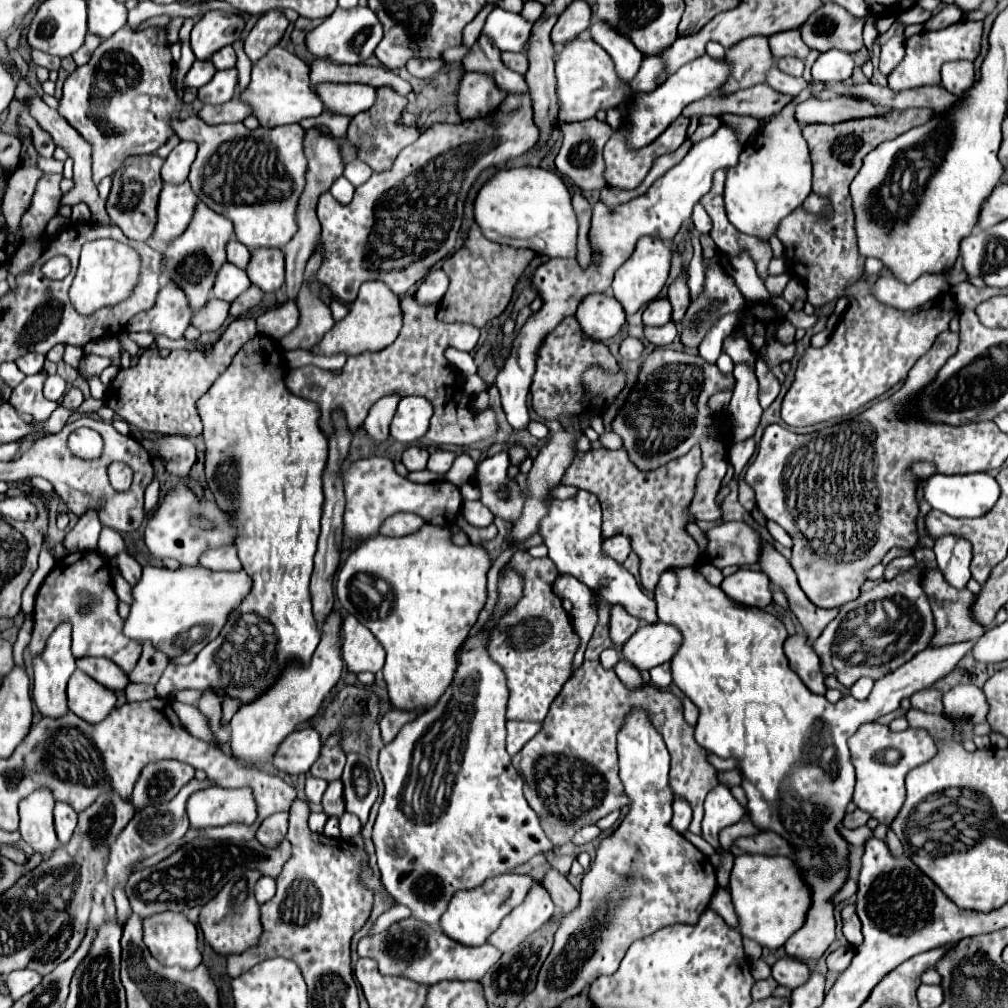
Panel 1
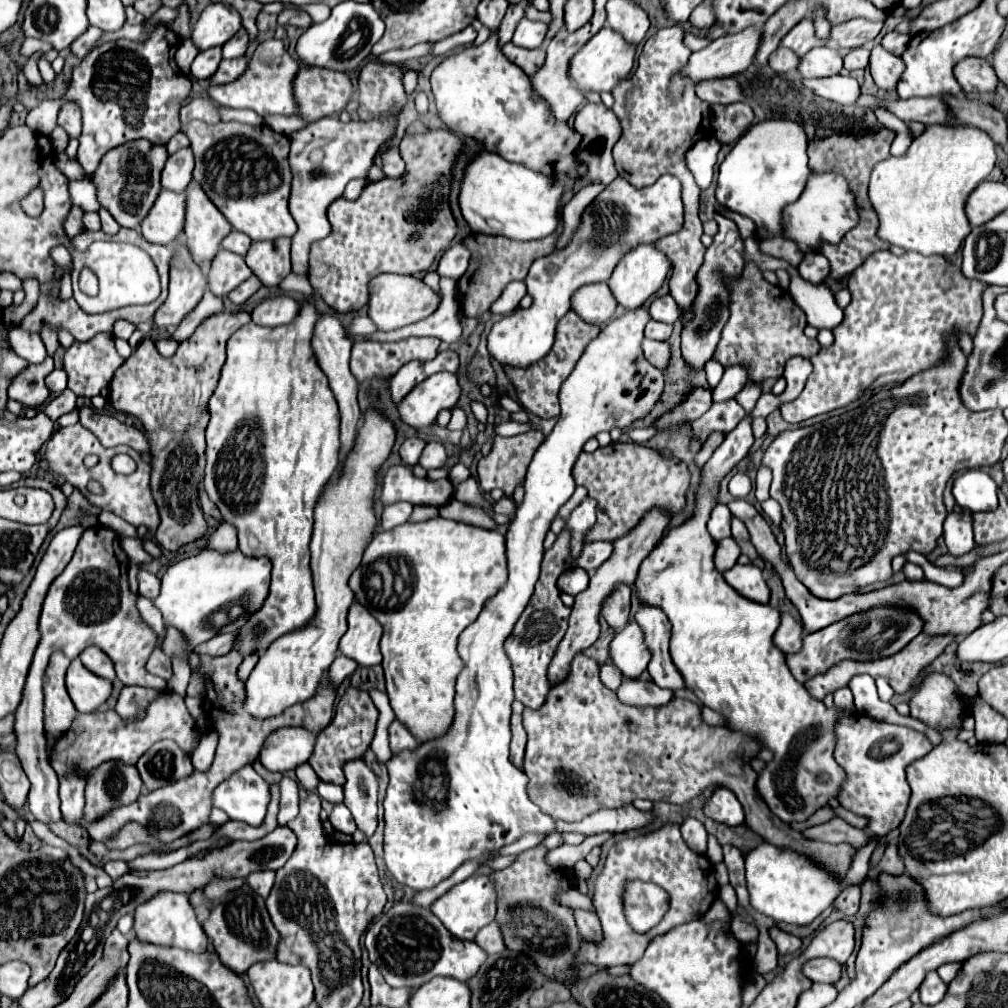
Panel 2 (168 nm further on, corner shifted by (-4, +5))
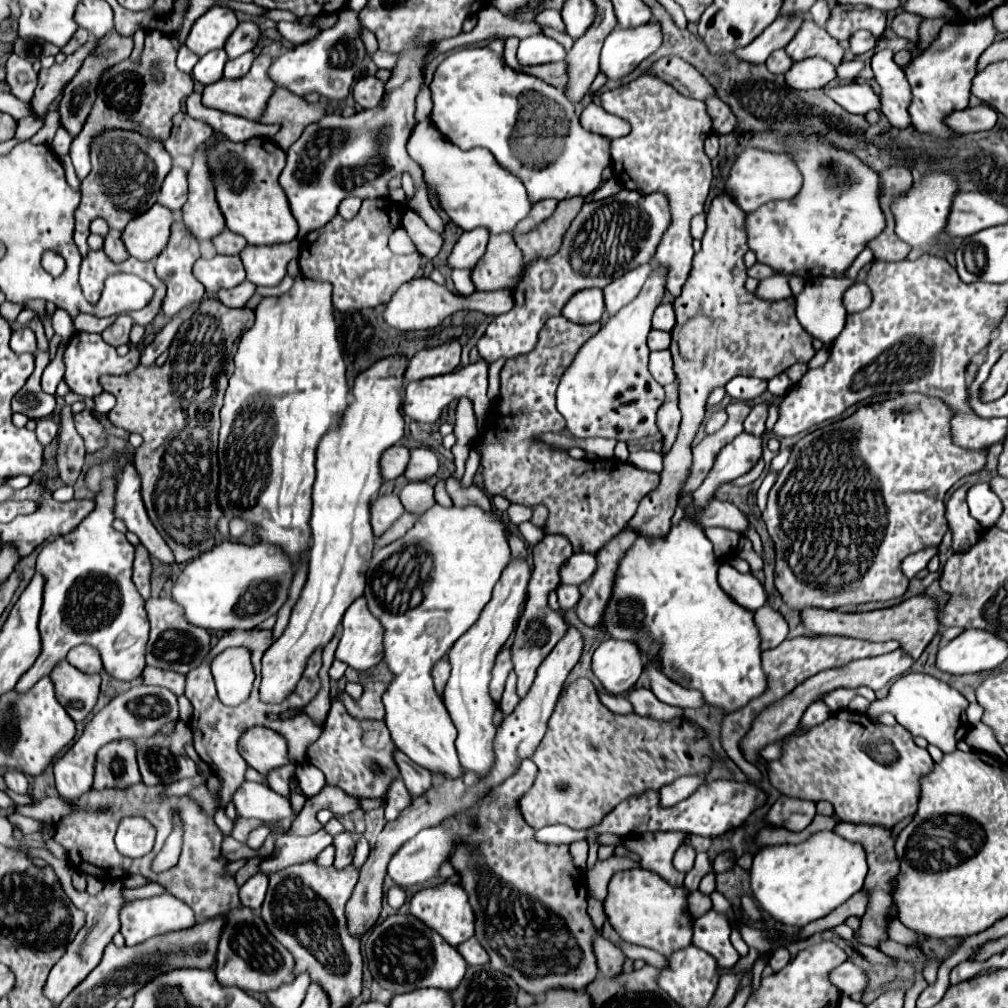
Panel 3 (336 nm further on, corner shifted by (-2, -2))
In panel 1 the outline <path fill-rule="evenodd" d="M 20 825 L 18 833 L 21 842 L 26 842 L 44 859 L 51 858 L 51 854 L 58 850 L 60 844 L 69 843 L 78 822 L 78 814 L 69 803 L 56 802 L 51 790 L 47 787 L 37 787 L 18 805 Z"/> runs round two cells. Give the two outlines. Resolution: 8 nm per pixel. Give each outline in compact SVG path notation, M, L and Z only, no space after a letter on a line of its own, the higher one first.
M42 786L34 789L18 805L21 842L29 844L44 859L51 858L60 845L54 827L55 803L52 791Z
M56 802L54 805L54 827L60 844L69 843L78 822L78 814L69 803Z

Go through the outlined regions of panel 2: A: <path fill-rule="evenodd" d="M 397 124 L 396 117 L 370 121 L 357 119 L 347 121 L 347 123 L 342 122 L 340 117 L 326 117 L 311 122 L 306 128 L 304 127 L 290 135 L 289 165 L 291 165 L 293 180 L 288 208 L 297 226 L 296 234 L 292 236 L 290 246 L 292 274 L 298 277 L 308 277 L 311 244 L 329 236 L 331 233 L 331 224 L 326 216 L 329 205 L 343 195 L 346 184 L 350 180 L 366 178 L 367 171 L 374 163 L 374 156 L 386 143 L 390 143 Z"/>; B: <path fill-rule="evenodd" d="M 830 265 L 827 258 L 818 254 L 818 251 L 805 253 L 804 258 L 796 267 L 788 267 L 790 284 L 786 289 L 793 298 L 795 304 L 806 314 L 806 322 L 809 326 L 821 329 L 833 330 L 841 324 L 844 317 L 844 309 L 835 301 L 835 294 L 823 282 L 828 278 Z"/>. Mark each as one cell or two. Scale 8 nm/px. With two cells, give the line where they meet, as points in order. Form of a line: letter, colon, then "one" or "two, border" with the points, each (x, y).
A: one
B: two, border (796, 267), (797, 272), (807, 281), (815, 284), (822, 283)

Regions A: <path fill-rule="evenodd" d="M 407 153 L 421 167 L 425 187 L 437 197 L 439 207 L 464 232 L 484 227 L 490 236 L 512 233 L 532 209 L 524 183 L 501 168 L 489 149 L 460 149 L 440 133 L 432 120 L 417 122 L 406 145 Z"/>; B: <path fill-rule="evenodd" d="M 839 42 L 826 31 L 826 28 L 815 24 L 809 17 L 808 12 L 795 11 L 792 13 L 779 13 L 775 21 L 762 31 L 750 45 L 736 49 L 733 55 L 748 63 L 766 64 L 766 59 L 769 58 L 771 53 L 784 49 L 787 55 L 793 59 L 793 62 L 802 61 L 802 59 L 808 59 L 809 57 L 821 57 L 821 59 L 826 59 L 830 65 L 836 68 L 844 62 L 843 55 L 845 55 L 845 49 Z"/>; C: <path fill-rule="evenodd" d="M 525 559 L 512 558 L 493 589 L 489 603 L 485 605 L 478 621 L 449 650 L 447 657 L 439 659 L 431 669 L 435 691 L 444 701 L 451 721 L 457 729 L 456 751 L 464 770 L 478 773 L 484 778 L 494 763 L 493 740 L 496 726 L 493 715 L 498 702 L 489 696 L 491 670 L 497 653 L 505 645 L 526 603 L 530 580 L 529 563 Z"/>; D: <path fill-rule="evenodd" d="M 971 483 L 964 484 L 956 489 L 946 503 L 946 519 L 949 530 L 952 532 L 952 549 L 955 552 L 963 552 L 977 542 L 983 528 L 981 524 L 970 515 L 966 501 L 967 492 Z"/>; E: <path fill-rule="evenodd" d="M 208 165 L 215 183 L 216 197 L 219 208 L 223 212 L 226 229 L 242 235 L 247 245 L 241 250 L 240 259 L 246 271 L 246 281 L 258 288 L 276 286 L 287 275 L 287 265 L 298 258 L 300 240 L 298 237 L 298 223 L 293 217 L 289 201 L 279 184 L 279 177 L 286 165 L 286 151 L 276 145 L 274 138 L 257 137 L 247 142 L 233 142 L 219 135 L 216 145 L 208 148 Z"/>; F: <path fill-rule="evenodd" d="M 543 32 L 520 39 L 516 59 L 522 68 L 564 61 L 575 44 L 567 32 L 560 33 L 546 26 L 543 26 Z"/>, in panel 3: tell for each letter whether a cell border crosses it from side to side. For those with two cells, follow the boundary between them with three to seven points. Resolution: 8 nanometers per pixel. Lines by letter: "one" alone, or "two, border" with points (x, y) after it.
A: one
B: two, border (809, 17), (802, 23), (784, 48)
C: two, border (447, 657), (451, 667), (443, 689), (442, 698)
D: one
E: two, border (295, 239), (268, 245), (248, 244)
F: two, border (544, 34), (557, 40), (568, 51)

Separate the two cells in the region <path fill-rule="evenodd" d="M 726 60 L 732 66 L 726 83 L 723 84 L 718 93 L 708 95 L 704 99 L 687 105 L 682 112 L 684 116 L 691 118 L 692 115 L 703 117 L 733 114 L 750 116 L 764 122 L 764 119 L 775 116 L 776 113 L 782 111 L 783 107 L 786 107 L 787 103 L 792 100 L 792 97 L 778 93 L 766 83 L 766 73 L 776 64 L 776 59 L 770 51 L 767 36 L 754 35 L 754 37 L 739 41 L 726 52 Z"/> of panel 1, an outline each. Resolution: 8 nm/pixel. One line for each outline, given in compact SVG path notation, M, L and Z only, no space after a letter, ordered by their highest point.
M754 35L733 45L726 52L726 60L732 69L718 94L734 94L765 83L766 73L776 64L768 37L763 35Z
M765 82L747 90L735 91L734 94L708 95L687 105L682 114L690 118L692 115L703 117L733 114L750 116L764 122L764 119L782 111L791 100L792 97L778 93Z

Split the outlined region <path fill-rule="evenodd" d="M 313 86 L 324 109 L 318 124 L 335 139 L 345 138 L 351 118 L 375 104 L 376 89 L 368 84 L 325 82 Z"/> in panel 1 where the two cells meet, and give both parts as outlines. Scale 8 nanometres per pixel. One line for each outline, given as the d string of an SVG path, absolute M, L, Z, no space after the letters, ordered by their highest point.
M316 83L313 85L324 112L353 118L370 109L376 100L376 89L361 83Z
M323 112L322 115L319 115L318 117L319 126L328 130L328 133L330 133L335 139L346 137L348 125L351 121L350 117L340 114L332 115L326 112Z

